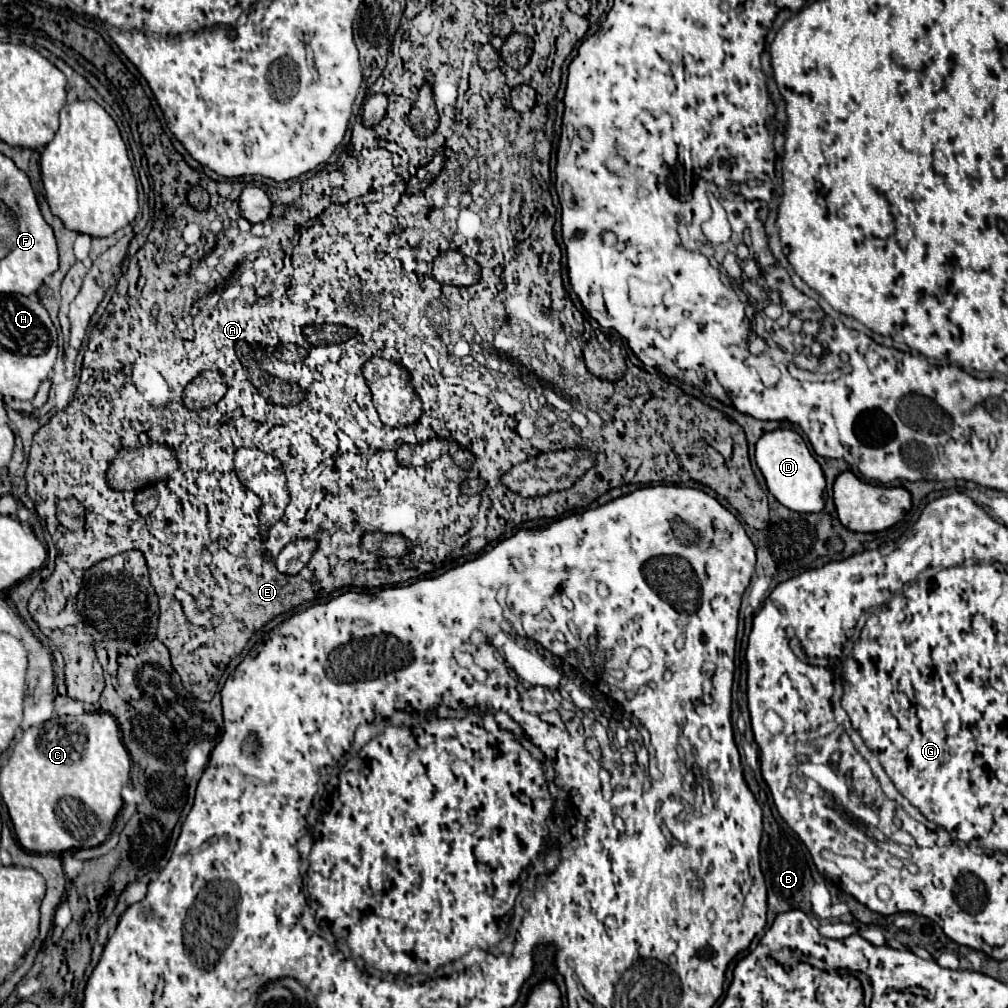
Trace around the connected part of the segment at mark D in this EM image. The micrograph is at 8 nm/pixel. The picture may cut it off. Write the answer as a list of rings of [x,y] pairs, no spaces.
[[[776,429],[764,433],[756,443],[756,465],[760,467],[768,491],[778,503],[796,513],[818,513],[824,509],[826,501],[826,479],[812,457],[806,441],[792,429]]]

